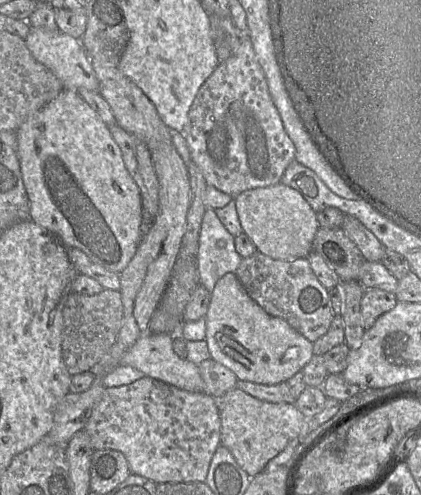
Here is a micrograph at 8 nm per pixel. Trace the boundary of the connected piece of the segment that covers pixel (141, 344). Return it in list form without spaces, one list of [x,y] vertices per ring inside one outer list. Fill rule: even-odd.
[[[145,333],[128,349],[120,360],[120,365],[131,366],[145,374],[179,389],[190,392],[204,392],[204,382],[198,365],[179,358],[173,351],[174,336],[166,333]]]

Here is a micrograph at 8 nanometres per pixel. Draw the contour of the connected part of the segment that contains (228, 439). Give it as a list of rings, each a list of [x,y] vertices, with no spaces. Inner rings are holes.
[[[237,387],[218,399],[218,410],[221,420],[221,444],[230,451],[238,465],[251,478],[261,473],[269,460],[283,451],[293,439],[296,439],[305,424],[305,417],[295,404],[265,402]]]

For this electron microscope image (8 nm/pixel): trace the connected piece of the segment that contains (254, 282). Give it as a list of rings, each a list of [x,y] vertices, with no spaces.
[[[256,250],[241,261],[235,273],[248,295],[260,307],[269,315],[287,321],[312,343],[328,332],[334,318],[329,292],[312,272],[308,258],[275,260]]]

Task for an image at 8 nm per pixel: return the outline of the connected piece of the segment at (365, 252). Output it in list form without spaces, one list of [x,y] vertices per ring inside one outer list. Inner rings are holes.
[[[344,215],[342,229],[355,243],[365,261],[378,262],[384,253],[384,246],[358,219]]]

